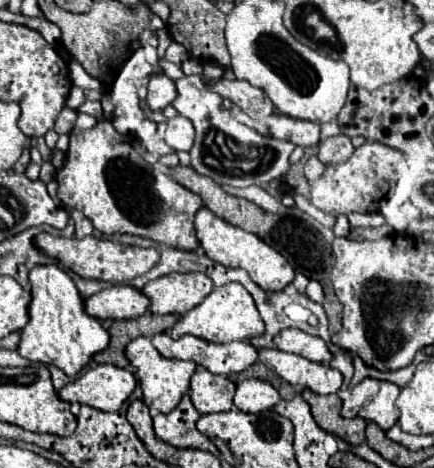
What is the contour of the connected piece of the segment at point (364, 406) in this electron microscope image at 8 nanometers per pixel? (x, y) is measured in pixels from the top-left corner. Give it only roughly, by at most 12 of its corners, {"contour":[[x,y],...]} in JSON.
{"contour":[[365,378],[343,402],[361,416],[389,430],[399,420],[393,382]]}

